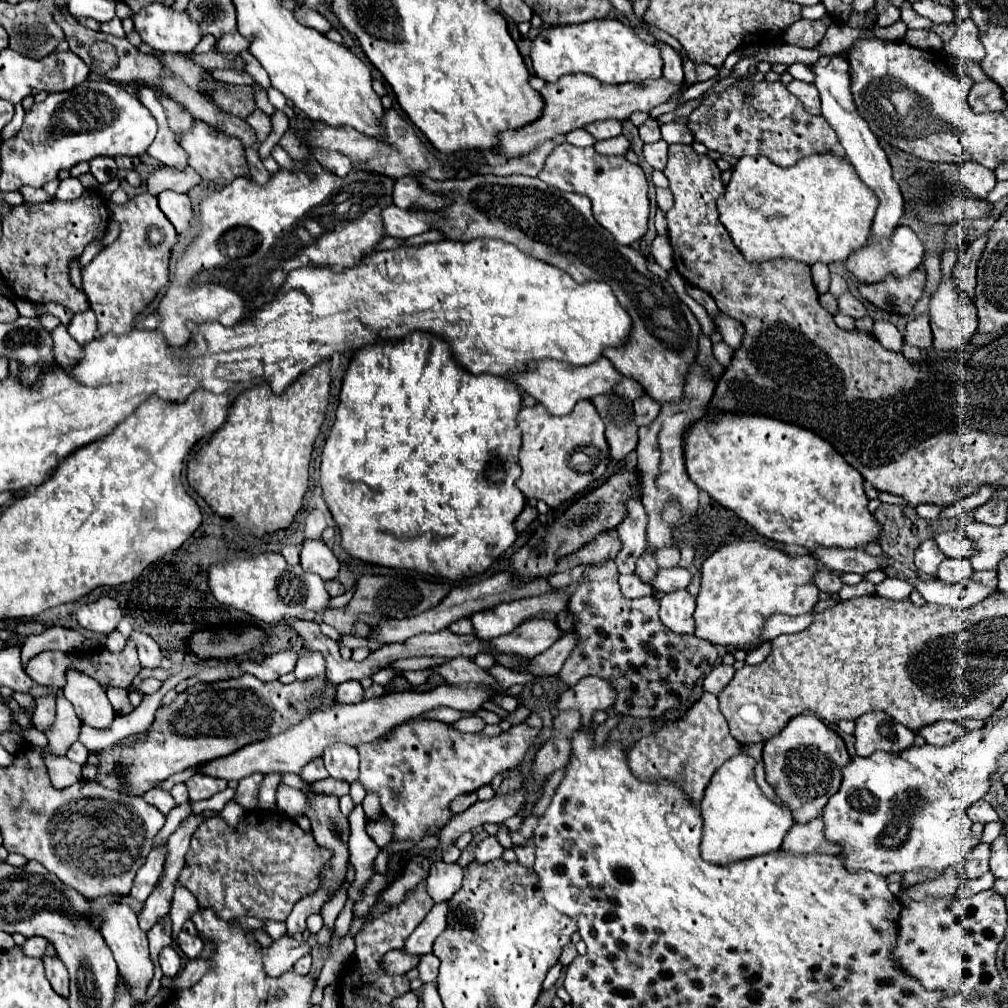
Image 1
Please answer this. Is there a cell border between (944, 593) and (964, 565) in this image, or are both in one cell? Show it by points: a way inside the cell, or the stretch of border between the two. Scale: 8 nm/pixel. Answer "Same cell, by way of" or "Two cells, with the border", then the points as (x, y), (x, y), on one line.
Two cells, with the border (937, 577), (946, 584), (959, 584), (960, 582), (972, 579)

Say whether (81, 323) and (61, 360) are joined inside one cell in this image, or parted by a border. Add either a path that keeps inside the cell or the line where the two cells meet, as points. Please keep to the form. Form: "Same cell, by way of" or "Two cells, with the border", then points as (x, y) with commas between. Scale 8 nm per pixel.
Two cells, with the border (66, 326), (67, 331), (70, 333), (70, 336), (72, 336), (72, 338), (74, 338), (74, 340), (78, 342), (78, 344), (81, 344), (83, 347)

